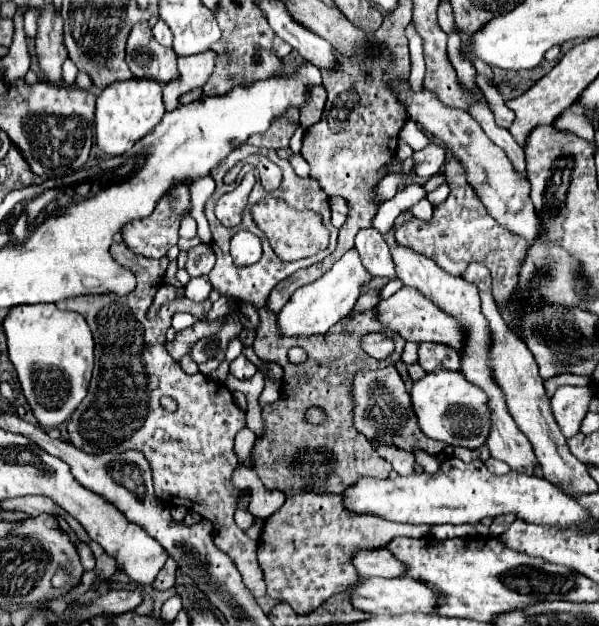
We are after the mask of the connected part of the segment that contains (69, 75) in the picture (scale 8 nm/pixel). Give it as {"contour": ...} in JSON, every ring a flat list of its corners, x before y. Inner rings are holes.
{"contour":[[66,59,66,63,62,65,62,79,64,79,64,83,66,83,66,85,74,85,76,73,78,73,76,65,74,65,70,59]]}

